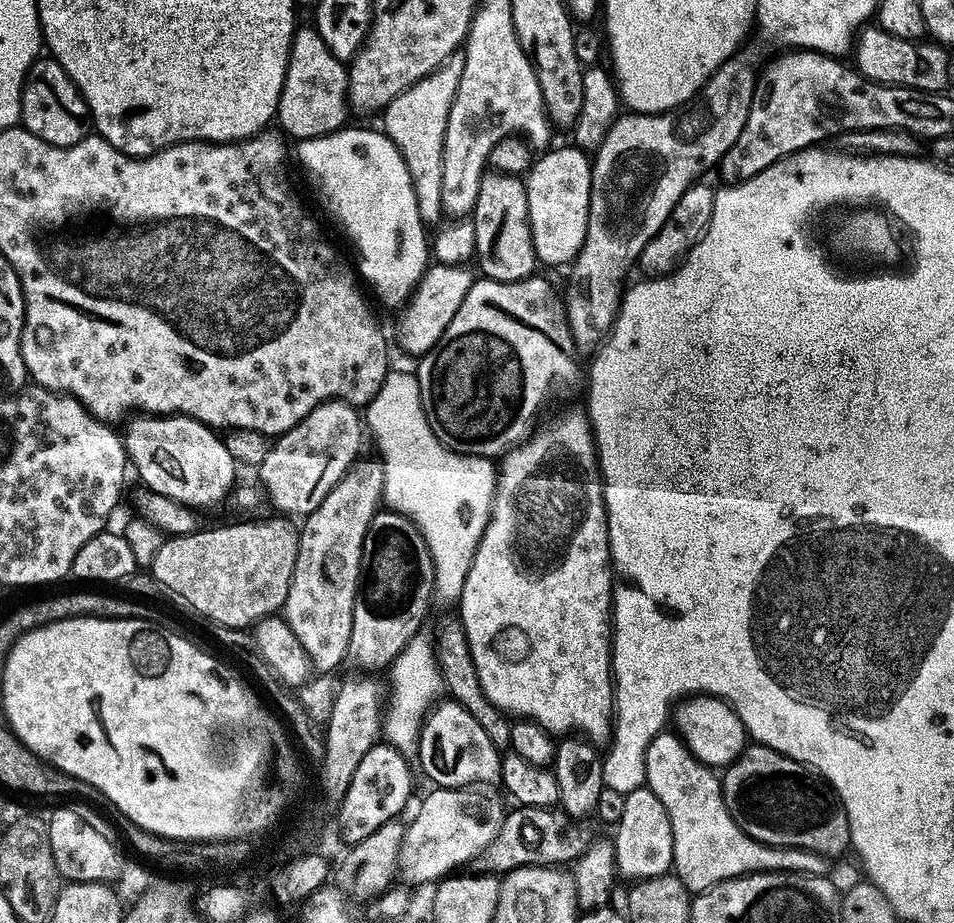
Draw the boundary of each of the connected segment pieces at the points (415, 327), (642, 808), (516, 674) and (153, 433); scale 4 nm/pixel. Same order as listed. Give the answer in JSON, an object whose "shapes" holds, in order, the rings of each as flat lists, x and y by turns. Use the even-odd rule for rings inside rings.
{"shapes":[[[431,265,401,313,403,316,396,332,399,346,415,358,431,353,457,316,477,278,469,265]],[[645,786,634,790,625,797,625,810,618,827,615,829,614,843,616,845,616,867,619,875,631,882,656,880,659,876,667,876,674,868,674,830,670,826,670,814,666,814,666,806]],[[564,412,557,420,552,420,544,429,533,431,532,435,518,448,513,448,503,457,498,468,496,496,492,499,492,517,484,531,478,554,472,563,466,586,462,590,458,607,458,621,465,630,470,654,477,667,478,681,486,698,509,718,519,718,542,726,553,737,568,738,579,734,588,743,608,746,612,743,614,721,616,719,616,698,614,695,614,673,612,670,612,551,608,537,608,511,604,501,604,480,600,476,600,459,596,453,596,440,592,436,592,425,585,413]],[[140,414,129,419,126,427,128,429,123,429,122,432,124,448,128,452,128,459,135,475,136,472,140,475,140,480,144,483,143,487,147,491,170,498,200,514,226,503,227,500,229,503,230,497,238,487,238,481,236,481,238,465,230,456,225,441,213,429,189,416,150,416,147,414]]]}

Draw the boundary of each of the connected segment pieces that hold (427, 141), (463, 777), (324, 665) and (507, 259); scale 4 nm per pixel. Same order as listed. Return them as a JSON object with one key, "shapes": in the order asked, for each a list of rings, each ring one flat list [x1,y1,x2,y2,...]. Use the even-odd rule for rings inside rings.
{"shapes":[[[457,54,433,76,427,76,425,80,406,90,382,113,383,131,394,142,406,162,418,198,420,217,428,226,436,223,439,225,442,220,442,162,446,126,450,122,450,110,454,106,463,73,464,57]],[[453,700,439,703,429,713,424,728,420,733,418,745,418,761,420,760,425,774,435,783,435,787,453,790,468,790,477,786,494,786,501,781,503,753,500,753,491,741,488,733,470,712]],[[376,460,365,462,355,465,330,492,322,506,303,521,298,565,282,609,283,619,302,642,317,673,332,672,347,661,366,534,383,503,384,467]],[[489,171,481,182,476,211,470,219,476,231,475,263,480,264,478,272,483,279,522,282,537,275,538,261,528,220,528,196,521,177]]]}

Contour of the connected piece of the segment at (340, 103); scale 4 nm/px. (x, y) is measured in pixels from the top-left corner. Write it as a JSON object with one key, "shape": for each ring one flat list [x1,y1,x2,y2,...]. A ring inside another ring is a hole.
{"shape":[[297,27,278,113,278,124,281,124,279,127,283,135,288,138,293,136,296,142,303,142,341,131,349,123,350,117,348,74,345,61,330,54,330,46,322,42,315,27]]}

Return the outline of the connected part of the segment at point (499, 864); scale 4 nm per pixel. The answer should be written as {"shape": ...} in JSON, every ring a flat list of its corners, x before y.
{"shape":[[517,807,515,811,509,811,505,815,498,838,494,838,491,846,474,861,477,873,504,878,509,872,517,872,520,868,560,870,565,866,575,865,594,842,594,836,584,829,587,827,573,820,563,810]]}

